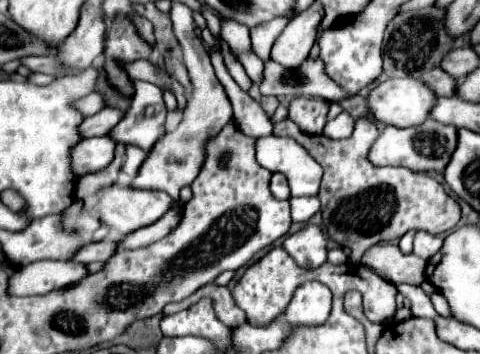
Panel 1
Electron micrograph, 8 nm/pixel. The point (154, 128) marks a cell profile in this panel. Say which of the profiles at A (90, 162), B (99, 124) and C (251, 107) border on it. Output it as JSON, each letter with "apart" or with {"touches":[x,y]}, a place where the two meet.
{"A":{"touches":[113,138]},"B":{"touches":[117,123]},"C":"apart"}

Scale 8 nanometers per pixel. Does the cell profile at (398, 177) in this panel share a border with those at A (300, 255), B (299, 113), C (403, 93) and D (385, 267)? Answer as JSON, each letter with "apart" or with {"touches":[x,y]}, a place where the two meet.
{"A":{"touches":[325,232]},"B":{"touches":[301,129]},"C":{"touches":[373,118]},"D":{"touches":[375,245]}}

